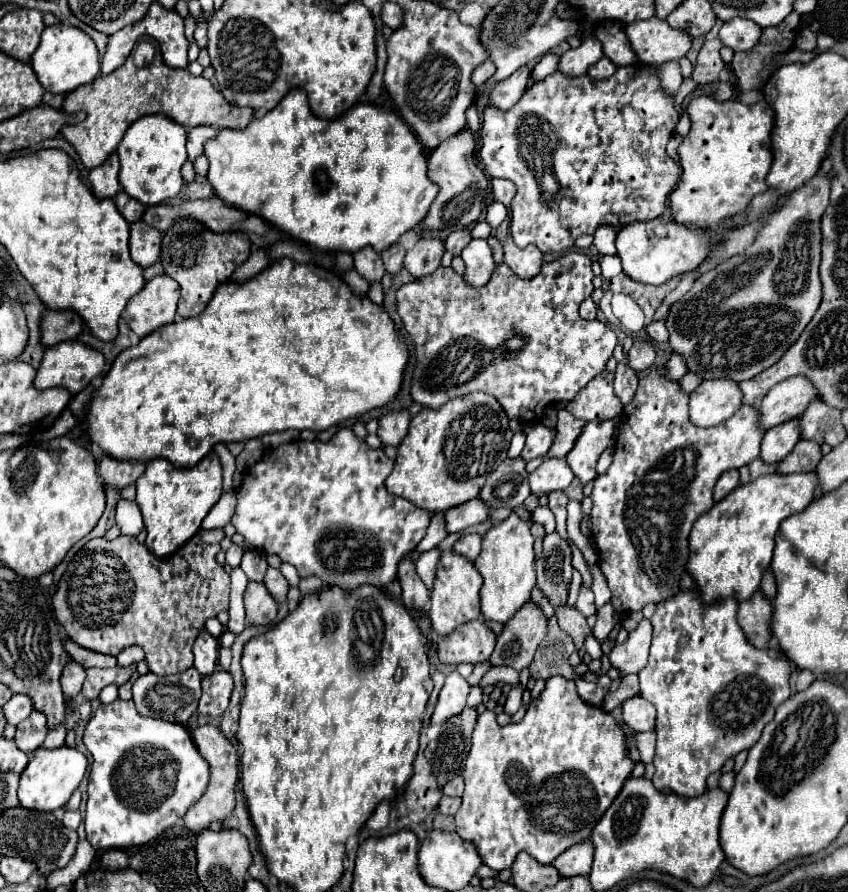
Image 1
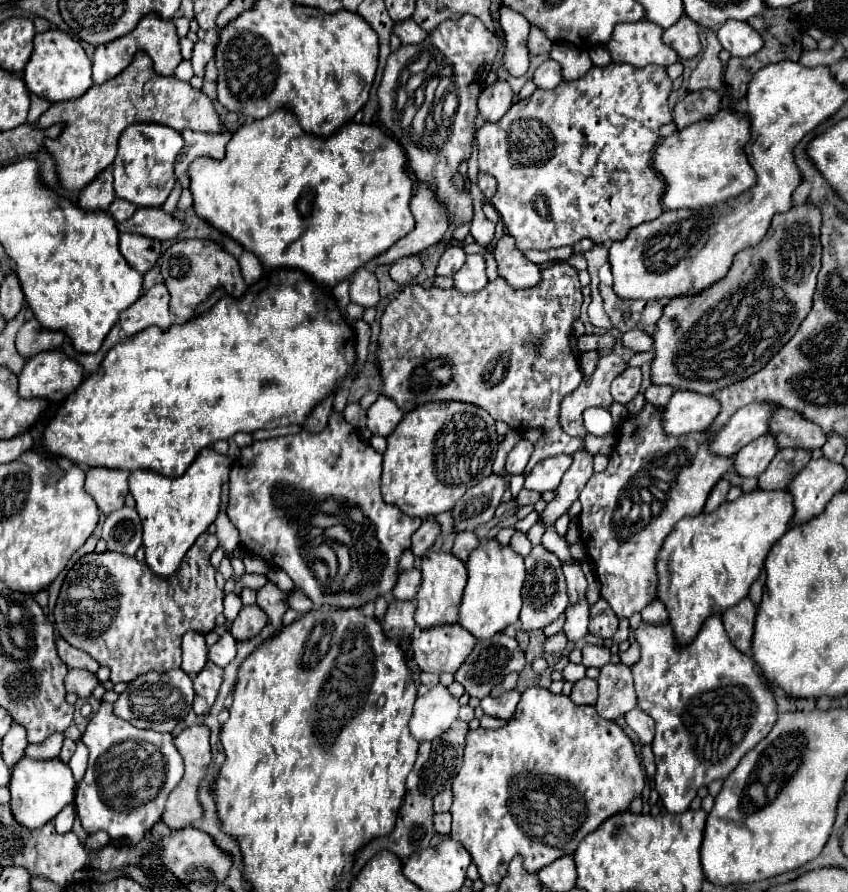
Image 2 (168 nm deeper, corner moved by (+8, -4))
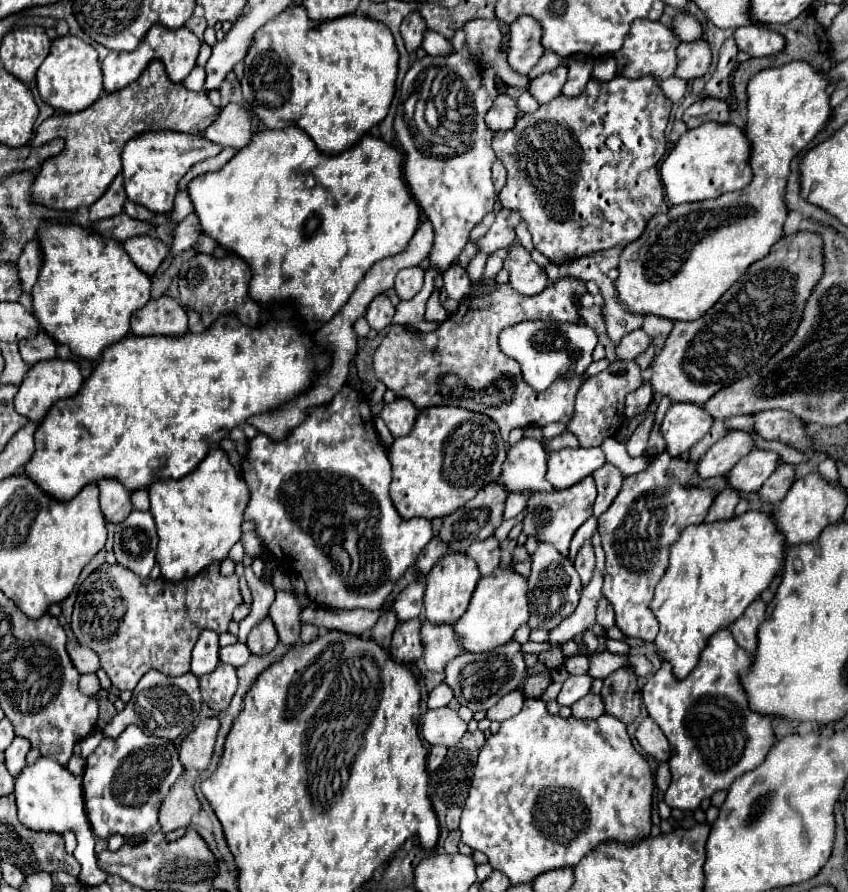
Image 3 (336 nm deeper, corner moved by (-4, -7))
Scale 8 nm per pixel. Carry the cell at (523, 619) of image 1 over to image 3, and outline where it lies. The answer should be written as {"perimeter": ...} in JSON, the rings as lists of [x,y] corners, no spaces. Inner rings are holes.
{"perimeter":[[[515,640],[491,652],[481,652],[481,654],[465,652],[457,656],[453,662],[449,662],[445,670],[445,682],[453,688],[461,706],[471,708],[473,712],[489,710],[491,706],[495,706],[501,696],[509,694],[511,690],[517,690],[523,678],[525,678],[525,660],[521,652],[521,644]]]}

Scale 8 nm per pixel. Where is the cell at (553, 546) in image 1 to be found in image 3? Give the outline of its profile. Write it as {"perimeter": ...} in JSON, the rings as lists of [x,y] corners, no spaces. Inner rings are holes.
{"perimeter":[[[545,542],[539,544],[535,554],[531,556],[531,576],[529,576],[527,596],[529,596],[529,612],[531,612],[527,626],[531,630],[557,628],[567,616],[571,616],[571,612],[577,608],[579,596],[581,596],[581,580],[573,568],[573,562],[567,556],[557,554],[557,550],[553,550],[553,546],[549,546]]]}

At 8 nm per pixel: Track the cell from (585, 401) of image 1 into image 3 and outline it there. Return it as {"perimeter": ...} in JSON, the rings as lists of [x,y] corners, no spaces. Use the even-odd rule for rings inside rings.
{"perimeter":[[[617,360],[611,362],[607,370],[587,378],[581,384],[575,400],[575,416],[569,422],[569,430],[579,438],[581,446],[599,446],[607,436],[615,436],[625,420],[625,396],[637,390],[641,382],[641,368],[635,364],[635,360]]]}

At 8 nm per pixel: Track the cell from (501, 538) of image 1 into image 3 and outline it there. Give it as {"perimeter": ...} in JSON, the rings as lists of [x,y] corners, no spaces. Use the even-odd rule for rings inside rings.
{"perimeter":[[[497,568],[489,576],[481,576],[467,612],[455,622],[455,632],[463,638],[467,652],[489,652],[513,640],[515,630],[529,620],[527,578],[511,568]]]}

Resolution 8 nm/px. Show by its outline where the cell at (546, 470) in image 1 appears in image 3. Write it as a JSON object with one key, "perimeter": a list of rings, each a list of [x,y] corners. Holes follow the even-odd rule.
{"perimeter":[[[577,448],[577,450],[557,450],[549,454],[547,480],[557,488],[569,488],[593,474],[605,464],[605,454],[601,448]]]}

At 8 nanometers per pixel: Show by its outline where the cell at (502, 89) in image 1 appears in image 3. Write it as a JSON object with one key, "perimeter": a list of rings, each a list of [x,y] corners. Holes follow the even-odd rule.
{"perimeter":[[[499,94],[493,102],[493,106],[489,108],[485,122],[491,130],[499,132],[499,130],[511,130],[511,126],[515,124],[519,116],[519,108],[517,108],[517,100],[511,98],[509,94]]]}

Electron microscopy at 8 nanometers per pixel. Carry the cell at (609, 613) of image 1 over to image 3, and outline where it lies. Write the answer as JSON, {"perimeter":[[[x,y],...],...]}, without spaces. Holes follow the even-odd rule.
{"perimeter":[[[601,598],[601,600],[599,600],[599,606],[597,606],[597,624],[599,624],[603,630],[609,630],[609,628],[615,626],[613,606],[609,604],[607,598]]]}

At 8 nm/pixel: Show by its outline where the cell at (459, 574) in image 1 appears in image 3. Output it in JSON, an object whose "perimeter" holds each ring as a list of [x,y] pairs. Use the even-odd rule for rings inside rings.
{"perimeter":[[[445,554],[427,574],[425,620],[431,624],[455,624],[465,614],[479,578],[481,574],[477,570],[477,564],[467,554]]]}

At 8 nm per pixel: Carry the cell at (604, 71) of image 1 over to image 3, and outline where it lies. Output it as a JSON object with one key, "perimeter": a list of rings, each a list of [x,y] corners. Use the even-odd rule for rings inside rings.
{"perimeter":[[[569,56],[567,58],[569,76],[563,86],[565,96],[579,96],[585,90],[585,84],[593,74],[593,58],[591,56]]]}

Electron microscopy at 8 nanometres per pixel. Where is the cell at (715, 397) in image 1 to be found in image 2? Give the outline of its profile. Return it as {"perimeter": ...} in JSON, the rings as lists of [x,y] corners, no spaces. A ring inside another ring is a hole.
{"perimeter":[[[675,391],[663,409],[661,425],[665,435],[687,435],[705,431],[717,417],[719,403],[711,395],[693,395],[693,391]]]}

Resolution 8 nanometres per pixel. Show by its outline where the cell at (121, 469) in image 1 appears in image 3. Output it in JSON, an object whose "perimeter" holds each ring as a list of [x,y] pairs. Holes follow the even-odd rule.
{"perimeter":[[[111,478],[97,480],[97,486],[99,486],[99,502],[105,514],[105,520],[113,524],[123,522],[133,510],[131,490],[127,490],[125,486],[121,486],[121,482]]]}

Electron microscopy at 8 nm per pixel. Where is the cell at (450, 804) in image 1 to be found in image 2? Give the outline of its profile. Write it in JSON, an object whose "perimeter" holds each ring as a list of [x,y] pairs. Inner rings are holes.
{"perimeter":[[[451,813],[435,815],[435,833],[437,835],[449,835],[451,831]]]}

